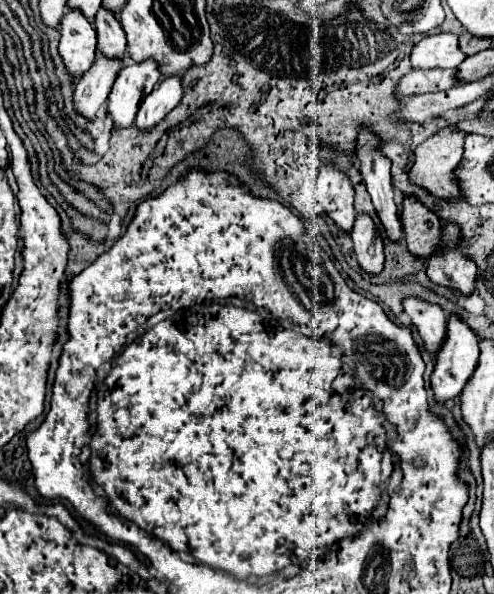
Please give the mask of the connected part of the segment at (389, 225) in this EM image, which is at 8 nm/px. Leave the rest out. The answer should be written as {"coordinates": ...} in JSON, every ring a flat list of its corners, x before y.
{"coordinates":[[360,131,356,153,362,163,360,165,362,181,372,197,380,223,384,225,384,233,390,241,398,243,402,239,402,223,398,217,394,191,390,185,390,161,382,157,380,141,376,139,376,135,368,131]]}

